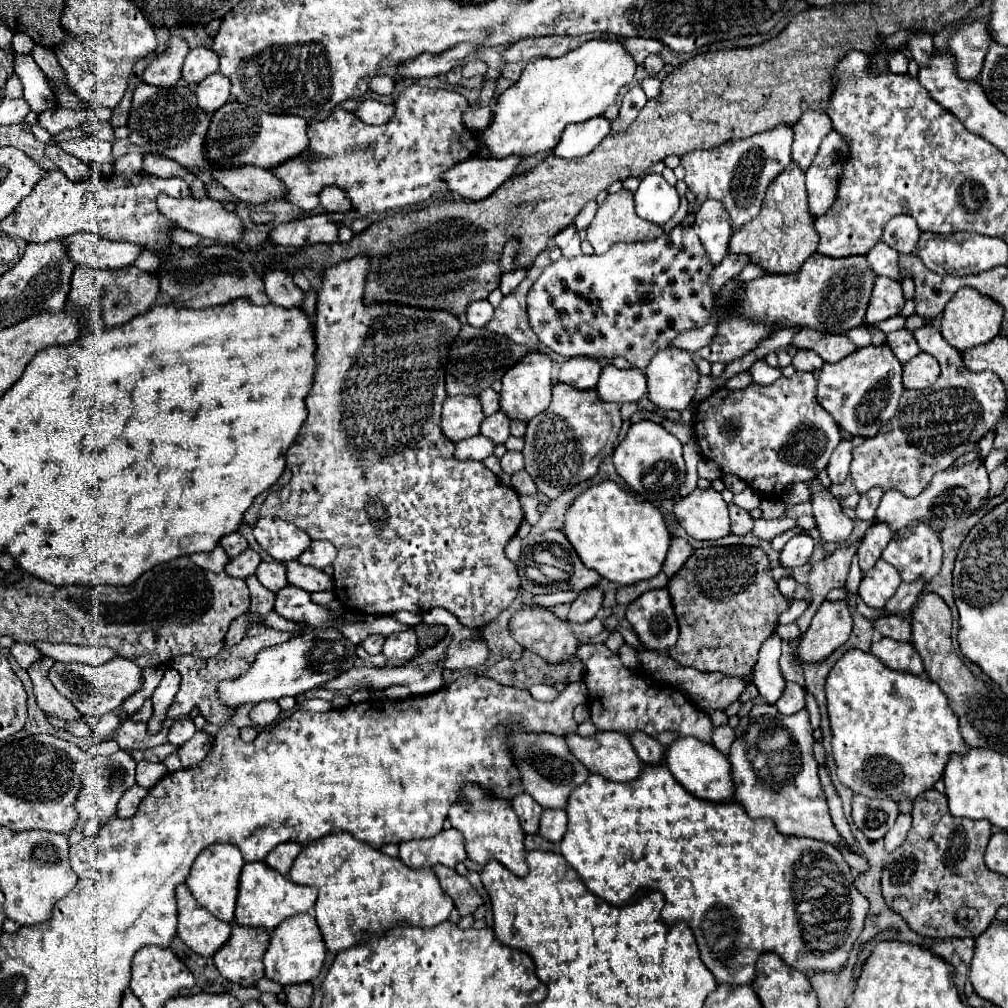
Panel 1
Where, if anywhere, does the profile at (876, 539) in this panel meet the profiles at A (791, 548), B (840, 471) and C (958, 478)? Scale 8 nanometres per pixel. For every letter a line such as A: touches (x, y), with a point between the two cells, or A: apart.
A: apart
B: apart
C: touches (887, 524)

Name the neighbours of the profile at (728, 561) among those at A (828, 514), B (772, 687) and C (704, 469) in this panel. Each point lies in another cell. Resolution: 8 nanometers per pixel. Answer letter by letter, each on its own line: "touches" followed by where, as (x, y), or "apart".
A: apart
B: touches (760, 648)
C: apart

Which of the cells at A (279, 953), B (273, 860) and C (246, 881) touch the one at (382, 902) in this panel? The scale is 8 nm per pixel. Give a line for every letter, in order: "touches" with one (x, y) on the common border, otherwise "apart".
A: touches (320, 931)
B: touches (293, 861)
C: touches (307, 885)

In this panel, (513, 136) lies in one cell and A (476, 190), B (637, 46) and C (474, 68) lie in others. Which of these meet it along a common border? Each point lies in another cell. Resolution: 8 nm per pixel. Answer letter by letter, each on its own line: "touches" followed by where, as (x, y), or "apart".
A: touches (503, 157)
B: touches (629, 53)
C: apart

